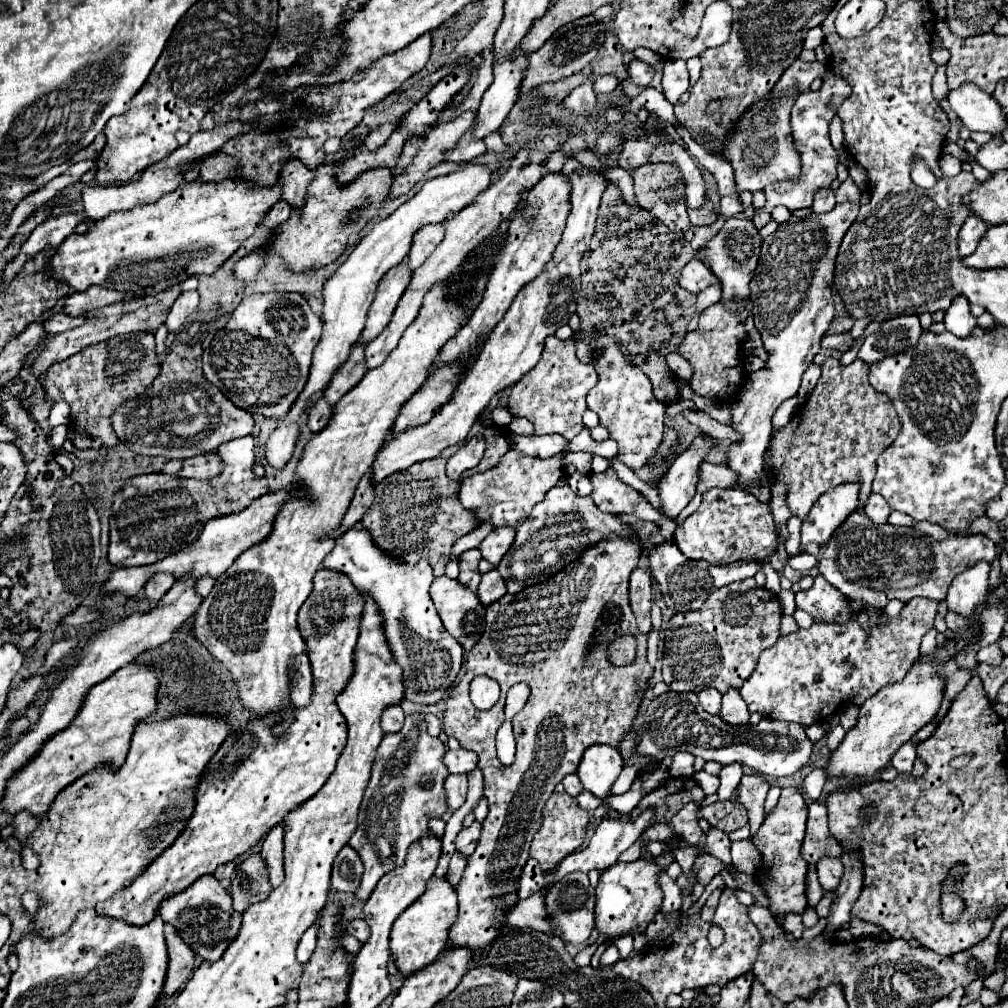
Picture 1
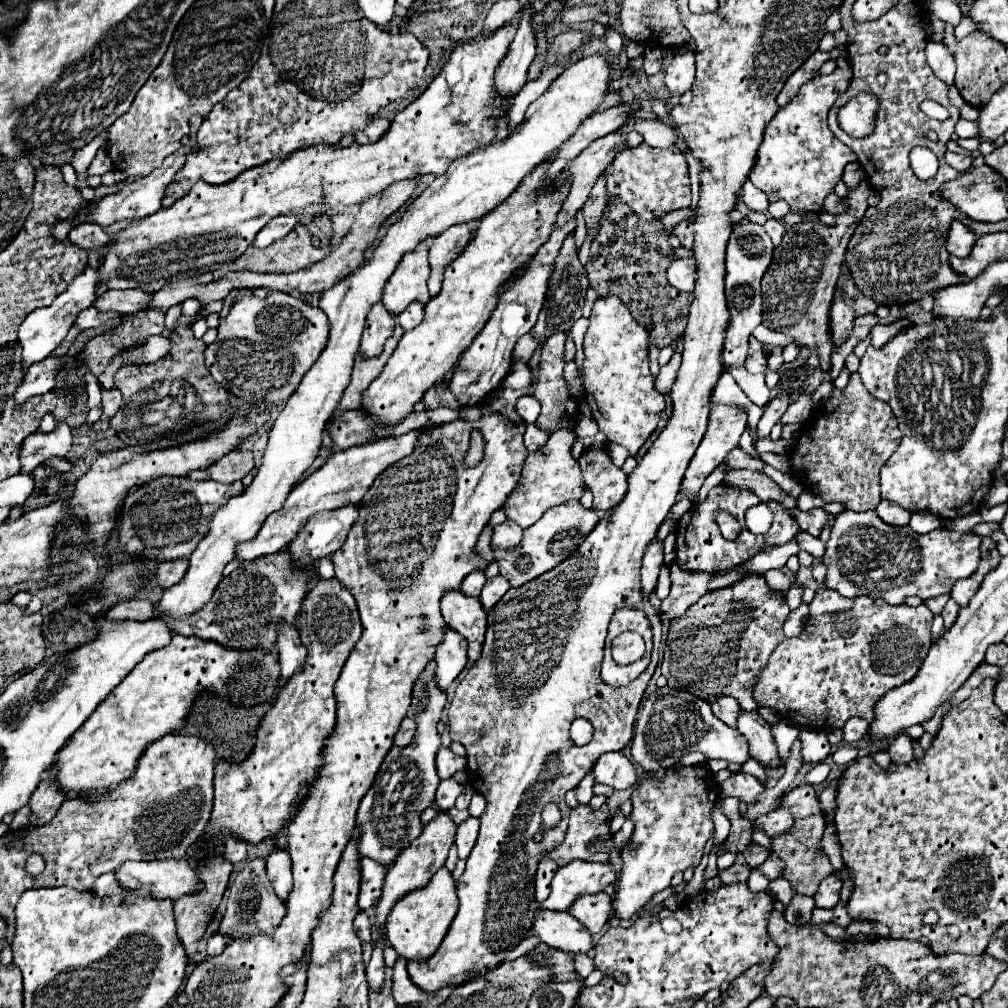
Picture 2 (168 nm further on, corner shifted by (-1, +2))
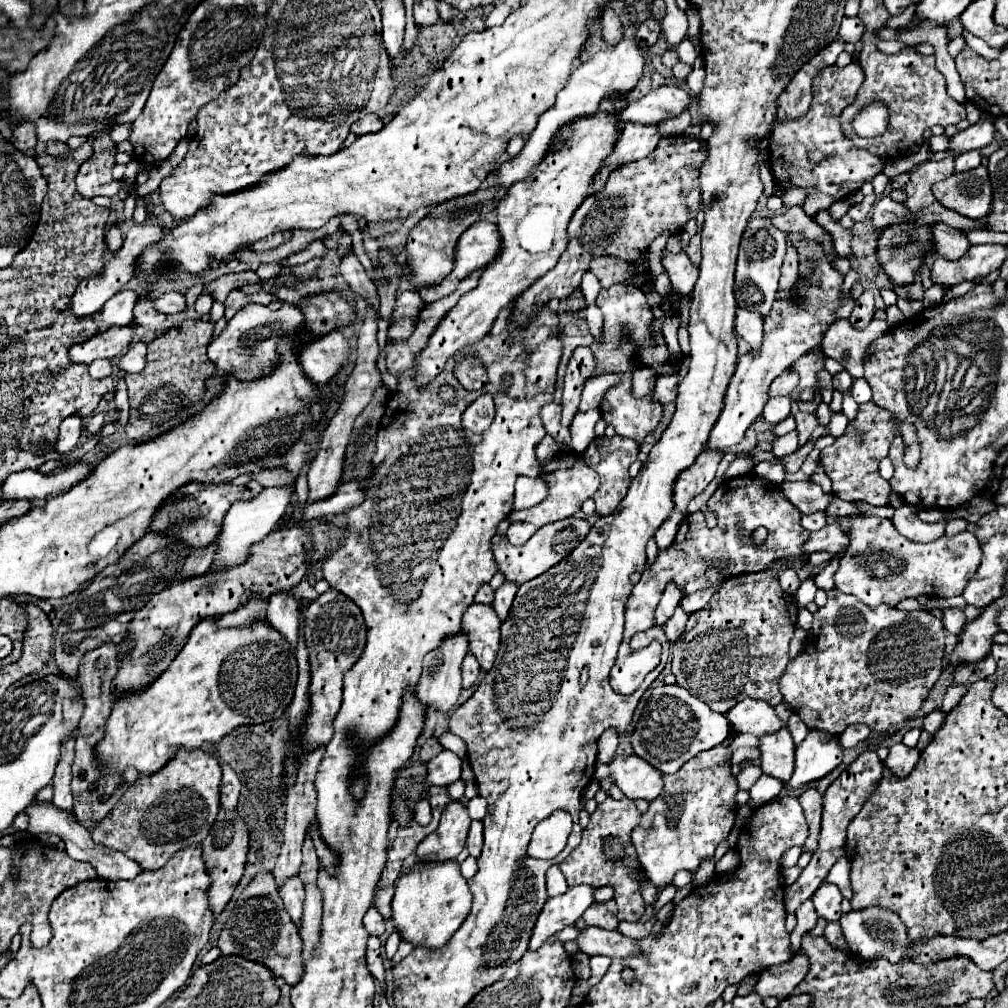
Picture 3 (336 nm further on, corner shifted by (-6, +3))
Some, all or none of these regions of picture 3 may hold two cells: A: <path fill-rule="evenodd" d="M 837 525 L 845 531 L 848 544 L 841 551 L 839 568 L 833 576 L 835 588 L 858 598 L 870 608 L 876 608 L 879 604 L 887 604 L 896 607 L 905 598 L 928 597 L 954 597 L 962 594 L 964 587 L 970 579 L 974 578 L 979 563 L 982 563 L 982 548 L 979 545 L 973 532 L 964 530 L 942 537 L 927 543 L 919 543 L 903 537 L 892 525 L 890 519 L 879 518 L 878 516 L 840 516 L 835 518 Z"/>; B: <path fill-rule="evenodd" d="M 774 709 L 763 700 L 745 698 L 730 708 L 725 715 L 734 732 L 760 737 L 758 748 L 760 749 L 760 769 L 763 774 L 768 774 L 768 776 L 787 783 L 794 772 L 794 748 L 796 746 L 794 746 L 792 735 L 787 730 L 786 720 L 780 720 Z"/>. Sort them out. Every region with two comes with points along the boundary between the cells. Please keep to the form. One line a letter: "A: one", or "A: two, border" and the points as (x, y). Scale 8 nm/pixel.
A: one
B: two, border (786, 728), (781, 727), (775, 732), (764, 733), (760, 737)

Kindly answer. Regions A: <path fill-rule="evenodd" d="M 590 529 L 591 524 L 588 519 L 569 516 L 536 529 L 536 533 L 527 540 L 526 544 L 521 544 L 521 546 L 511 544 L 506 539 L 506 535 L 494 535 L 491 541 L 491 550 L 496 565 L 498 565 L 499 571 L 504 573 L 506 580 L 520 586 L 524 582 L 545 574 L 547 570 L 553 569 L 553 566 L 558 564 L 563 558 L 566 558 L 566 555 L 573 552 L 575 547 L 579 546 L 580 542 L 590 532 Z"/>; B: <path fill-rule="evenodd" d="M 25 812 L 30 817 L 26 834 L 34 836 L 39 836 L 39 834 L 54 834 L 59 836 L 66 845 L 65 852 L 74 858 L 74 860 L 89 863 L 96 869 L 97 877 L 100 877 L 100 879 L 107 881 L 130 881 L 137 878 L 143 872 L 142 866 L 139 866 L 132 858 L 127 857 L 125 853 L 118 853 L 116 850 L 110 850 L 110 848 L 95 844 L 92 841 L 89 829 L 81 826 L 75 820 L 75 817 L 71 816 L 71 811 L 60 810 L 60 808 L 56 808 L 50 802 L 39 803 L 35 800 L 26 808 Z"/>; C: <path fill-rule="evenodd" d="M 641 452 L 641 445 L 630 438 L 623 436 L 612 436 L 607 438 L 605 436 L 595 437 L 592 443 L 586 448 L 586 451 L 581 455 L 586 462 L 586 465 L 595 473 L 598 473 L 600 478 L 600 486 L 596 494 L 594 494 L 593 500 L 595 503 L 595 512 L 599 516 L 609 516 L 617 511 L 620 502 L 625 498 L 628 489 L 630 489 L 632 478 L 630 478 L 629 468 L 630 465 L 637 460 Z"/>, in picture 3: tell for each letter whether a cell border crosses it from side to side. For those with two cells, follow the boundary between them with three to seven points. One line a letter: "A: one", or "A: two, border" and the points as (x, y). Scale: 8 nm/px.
A: one
B: one
C: one

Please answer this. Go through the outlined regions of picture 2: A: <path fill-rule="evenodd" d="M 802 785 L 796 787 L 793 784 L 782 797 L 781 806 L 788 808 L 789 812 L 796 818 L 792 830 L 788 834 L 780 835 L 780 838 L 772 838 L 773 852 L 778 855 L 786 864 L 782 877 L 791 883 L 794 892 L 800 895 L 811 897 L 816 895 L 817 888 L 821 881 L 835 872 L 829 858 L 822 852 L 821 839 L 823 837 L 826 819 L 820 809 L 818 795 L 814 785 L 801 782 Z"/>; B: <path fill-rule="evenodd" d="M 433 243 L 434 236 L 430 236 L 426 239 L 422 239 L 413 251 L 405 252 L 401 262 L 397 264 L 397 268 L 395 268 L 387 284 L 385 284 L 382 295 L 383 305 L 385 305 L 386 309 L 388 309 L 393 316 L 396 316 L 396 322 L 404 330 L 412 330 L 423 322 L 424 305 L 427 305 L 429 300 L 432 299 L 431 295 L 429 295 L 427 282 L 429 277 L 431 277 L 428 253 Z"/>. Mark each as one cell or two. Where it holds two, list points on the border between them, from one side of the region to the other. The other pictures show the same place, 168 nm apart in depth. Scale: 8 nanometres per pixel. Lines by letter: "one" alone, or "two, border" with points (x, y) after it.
A: one
B: two, border (423, 306), (417, 301), (411, 302), (396, 316)

